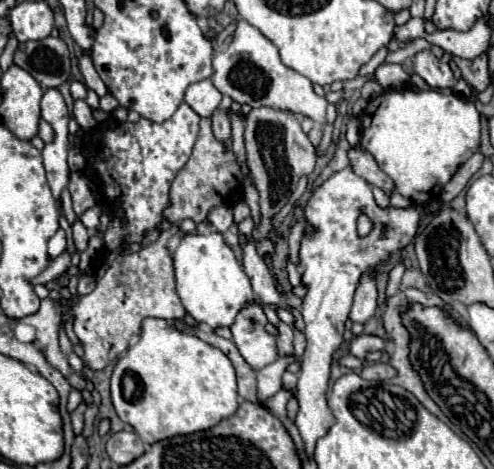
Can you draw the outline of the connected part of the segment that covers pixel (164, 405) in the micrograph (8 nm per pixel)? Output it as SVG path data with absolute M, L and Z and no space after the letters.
M144 319L140 341L132 345L124 357L120 357L112 371L110 393L118 417L124 423L132 425L140 439L144 439L144 443L148 445L176 435L206 431L220 423L220 419L234 415L238 409L236 373L228 357L220 349L204 343L202 339L174 329L164 319Z

